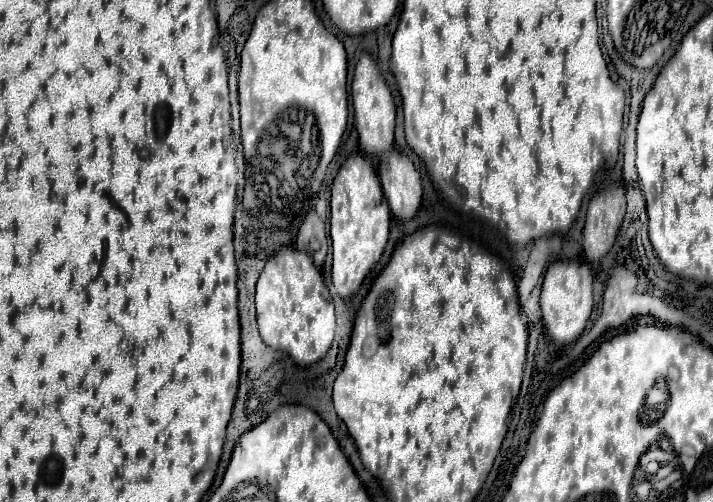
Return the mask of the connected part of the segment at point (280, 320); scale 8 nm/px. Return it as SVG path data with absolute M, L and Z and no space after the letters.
M282 246L264 266L256 284L256 314L262 340L284 350L300 366L316 364L326 356L334 338L334 302L320 270L310 256L292 246Z

